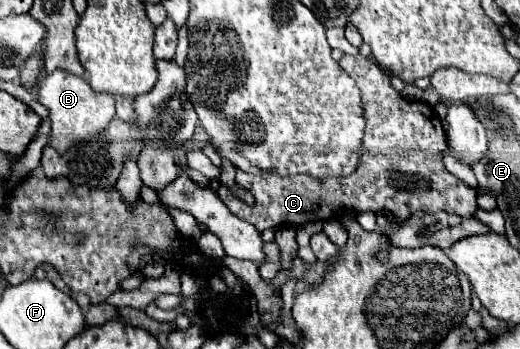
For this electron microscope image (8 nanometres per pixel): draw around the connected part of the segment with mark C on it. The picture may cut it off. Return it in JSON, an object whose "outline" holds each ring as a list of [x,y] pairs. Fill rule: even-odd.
{"outline":[[[345,54],[339,66],[357,82],[365,108],[365,138],[357,170],[349,176],[329,180],[313,180],[305,174],[281,178],[273,172],[245,174],[237,170],[235,182],[255,196],[255,206],[249,208],[225,186],[219,186],[217,194],[229,206],[229,210],[237,218],[245,218],[247,222],[251,222],[259,232],[263,232],[265,228],[275,228],[279,224],[299,226],[313,218],[317,220],[317,216],[323,220],[339,208],[351,208],[355,212],[387,210],[395,214],[397,222],[403,222],[417,212],[429,214],[439,210],[465,218],[473,216],[473,212],[477,210],[477,192],[473,196],[471,186],[445,170],[441,160],[443,148],[447,148],[445,134],[432,108],[422,101],[411,104],[409,100],[405,100],[389,84],[389,74],[383,72],[371,58]]]}

